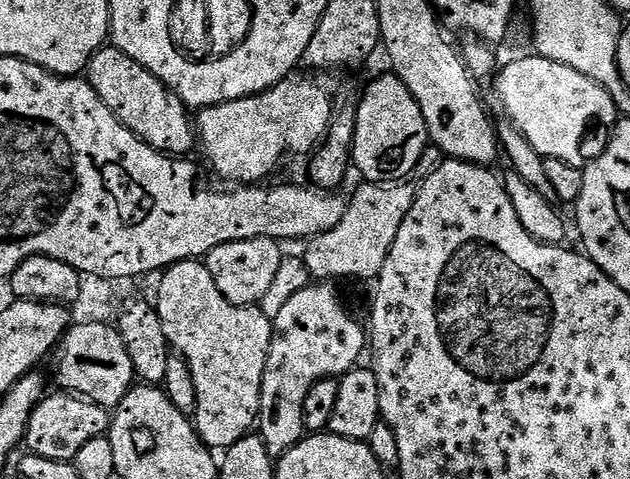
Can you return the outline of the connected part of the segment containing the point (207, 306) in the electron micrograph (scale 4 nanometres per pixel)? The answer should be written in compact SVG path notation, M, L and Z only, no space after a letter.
M201 260L177 261L161 274L158 285L156 308L160 323L164 323L164 335L171 350L183 357L192 371L192 383L196 383L196 403L198 409L192 414L192 424L198 430L198 438L211 451L230 449L240 439L251 436L258 420L260 395L264 367L268 363L270 344L274 338L274 326L269 316L261 313L261 308L248 305L234 305L216 287L212 271Z

